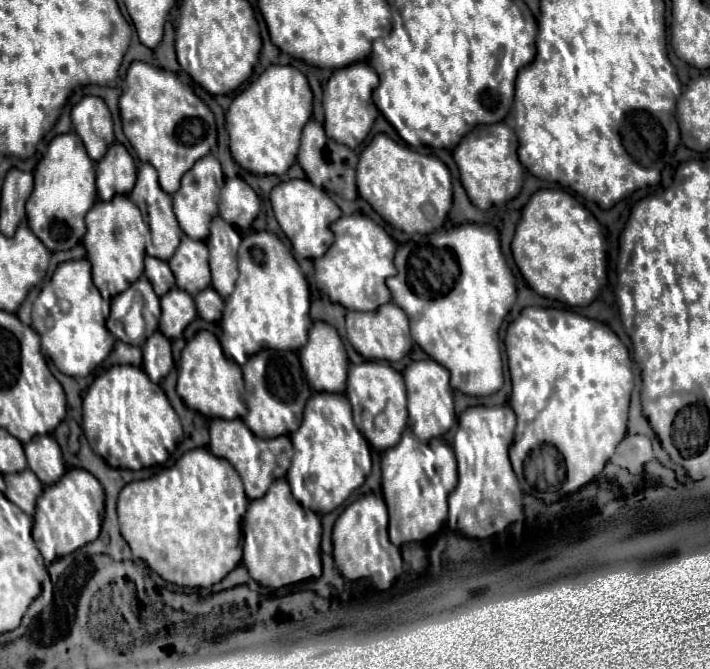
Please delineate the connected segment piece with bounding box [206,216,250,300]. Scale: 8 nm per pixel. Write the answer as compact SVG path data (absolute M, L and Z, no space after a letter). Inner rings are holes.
M216 216L210 227L206 246L210 250L210 270L212 270L212 288L226 300L234 292L234 282L238 278L236 256L242 244L242 238L250 232L242 234L234 226Z

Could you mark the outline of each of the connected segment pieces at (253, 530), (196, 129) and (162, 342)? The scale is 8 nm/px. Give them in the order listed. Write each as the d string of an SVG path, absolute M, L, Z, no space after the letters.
M278 478L264 498L250 502L243 523L242 564L258 584L278 589L321 576L320 517L292 498L286 478Z
M132 62L126 72L126 88L120 96L120 118L137 158L156 168L158 182L168 194L180 188L180 178L217 144L212 110L176 74L144 62Z
M154 332L142 346L144 352L144 362L142 368L150 376L150 380L160 382L174 366L172 360L172 350L170 350L170 340L162 336L162 332Z

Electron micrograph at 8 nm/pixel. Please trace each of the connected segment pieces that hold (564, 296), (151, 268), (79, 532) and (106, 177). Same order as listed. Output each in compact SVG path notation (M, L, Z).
M538 190L522 210L512 240L514 262L530 288L568 306L588 306L606 278L605 234L598 220L566 190Z
M146 256L146 278L152 282L154 286L154 292L158 296L166 294L168 290L174 288L174 274L170 272L170 266L168 262L160 260L160 258L152 258L152 256Z
M70 468L58 484L44 488L44 494L38 498L38 508L34 516L32 538L42 552L46 564L72 554L88 542L98 538L105 512L105 495L100 482L82 468Z
M114 142L106 156L96 164L96 188L98 198L108 202L116 194L130 194L136 182L136 164L130 152Z

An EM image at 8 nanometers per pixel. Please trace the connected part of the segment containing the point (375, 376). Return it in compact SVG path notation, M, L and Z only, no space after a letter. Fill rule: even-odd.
M362 362L352 364L348 368L348 390L346 396L352 404L354 412L354 424L358 432L370 442L376 450L392 448L400 442L400 436L408 422L408 410L406 410L406 386L402 380L402 374L396 372L388 364L380 362Z

